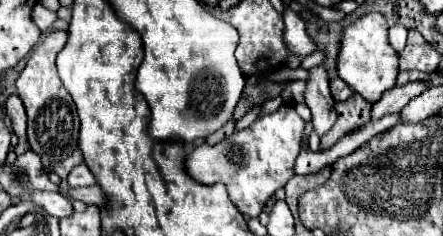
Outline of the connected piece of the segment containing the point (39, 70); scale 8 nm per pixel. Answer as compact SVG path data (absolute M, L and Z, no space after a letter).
M62 30L50 32L38 46L34 46L26 62L26 68L16 80L18 96L22 98L28 114L28 144L36 154L42 156L44 166L50 166L52 162L60 162L60 158L68 158L68 154L72 154L72 150L78 146L80 122L78 122L76 106L70 94L66 92L66 88L62 86L54 64L58 52L66 44L66 38L68 36Z

